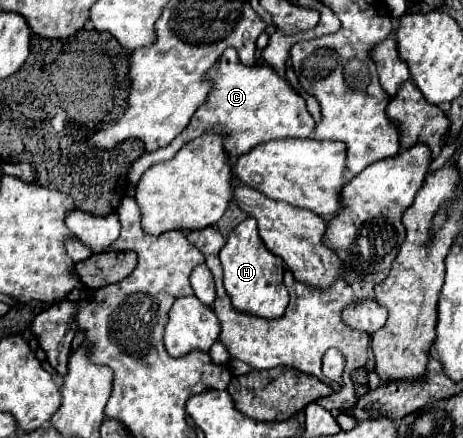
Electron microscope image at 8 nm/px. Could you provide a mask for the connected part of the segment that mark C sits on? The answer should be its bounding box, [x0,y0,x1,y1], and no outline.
[141,48,315,164]

